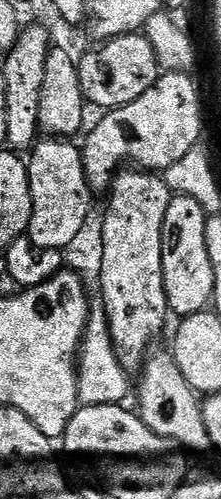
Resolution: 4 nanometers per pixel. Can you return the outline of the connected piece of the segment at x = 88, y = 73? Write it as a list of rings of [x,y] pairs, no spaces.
[[[142,32],[108,37],[96,49],[88,48],[77,64],[86,100],[106,111],[125,107],[125,103],[133,103],[133,99],[141,99],[161,75],[157,51]]]

